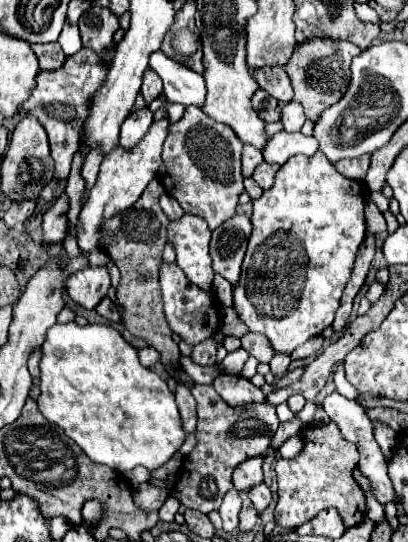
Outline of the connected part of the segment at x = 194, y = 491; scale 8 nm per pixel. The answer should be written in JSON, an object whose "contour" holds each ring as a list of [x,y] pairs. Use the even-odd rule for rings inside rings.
{"contour":[[[196,384],[192,396],[198,402],[198,444],[186,456],[182,464],[182,474],[172,488],[172,496],[180,500],[186,508],[200,510],[204,514],[218,510],[224,494],[232,488],[232,470],[246,458],[264,454],[270,446],[270,440],[280,424],[274,406],[270,404],[246,404],[232,408],[228,406],[214,386]]]}

